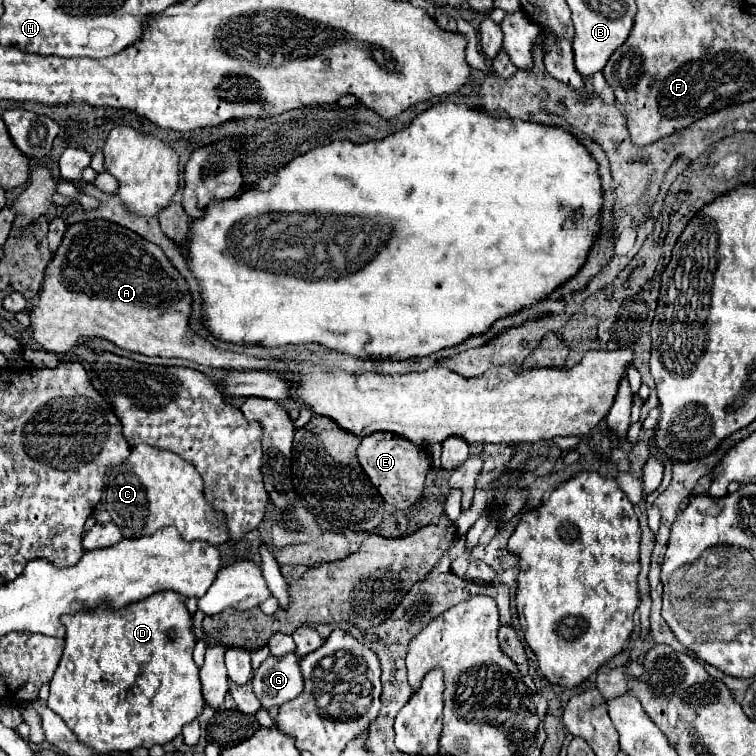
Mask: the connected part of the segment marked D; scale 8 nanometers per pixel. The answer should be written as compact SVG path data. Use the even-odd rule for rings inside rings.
M171 590L155 592L119 610L99 604L97 610L81 610L63 616L63 624L67 628L65 650L49 684L47 706L57 712L79 742L89 744L95 754L129 752L137 746L151 748L155 744L167 744L181 734L185 724L193 722L203 712L205 698L201 694L199 668L193 662L195 636L191 634L191 614L181 594ZM71 662L75 666L73 672L69 672Z

